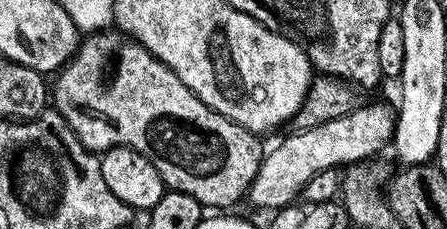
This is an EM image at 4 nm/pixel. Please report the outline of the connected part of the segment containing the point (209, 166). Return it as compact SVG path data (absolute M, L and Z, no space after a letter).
M116 29L85 36L67 65L55 74L54 80L55 112L64 116L85 149L91 149L97 155L116 145L138 151L154 163L169 190L194 195L200 205L212 211L224 211L227 205L245 200L266 152L265 146L260 146L261 138L206 107L206 103L192 94L192 89L186 87L170 67L153 57L132 37Z

